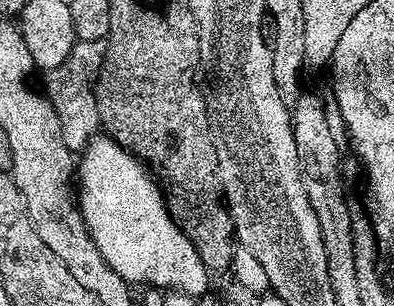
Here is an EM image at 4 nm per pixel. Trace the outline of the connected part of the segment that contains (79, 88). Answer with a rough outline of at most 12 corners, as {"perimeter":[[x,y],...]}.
{"perimeter":[[77,41],[44,75],[63,144],[84,151],[101,126],[94,82],[106,43]]}

